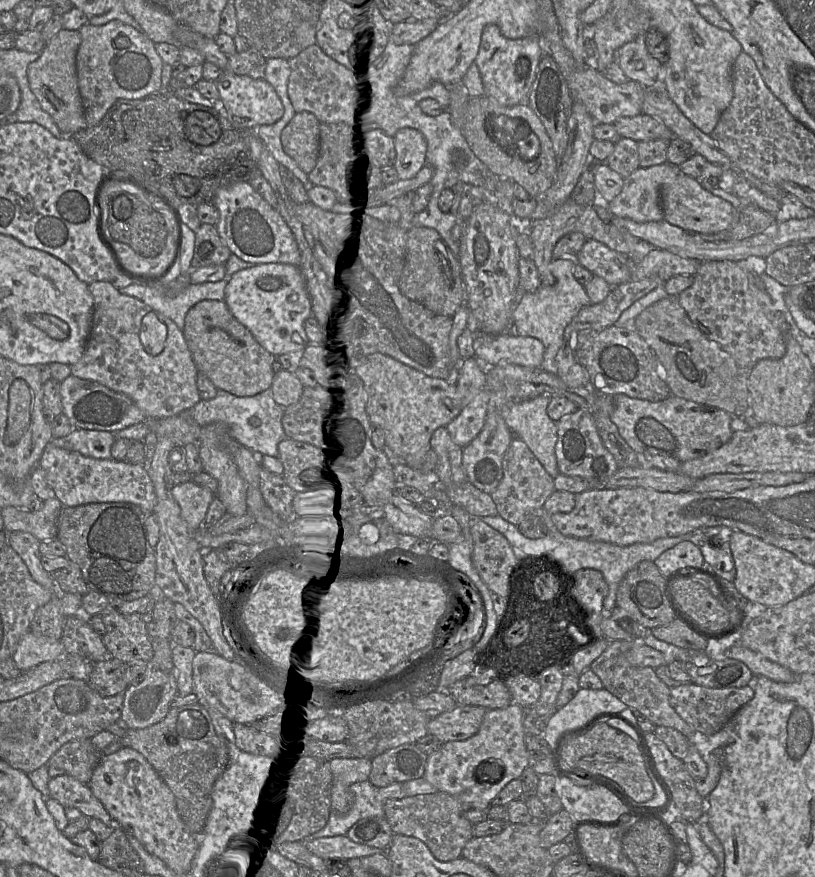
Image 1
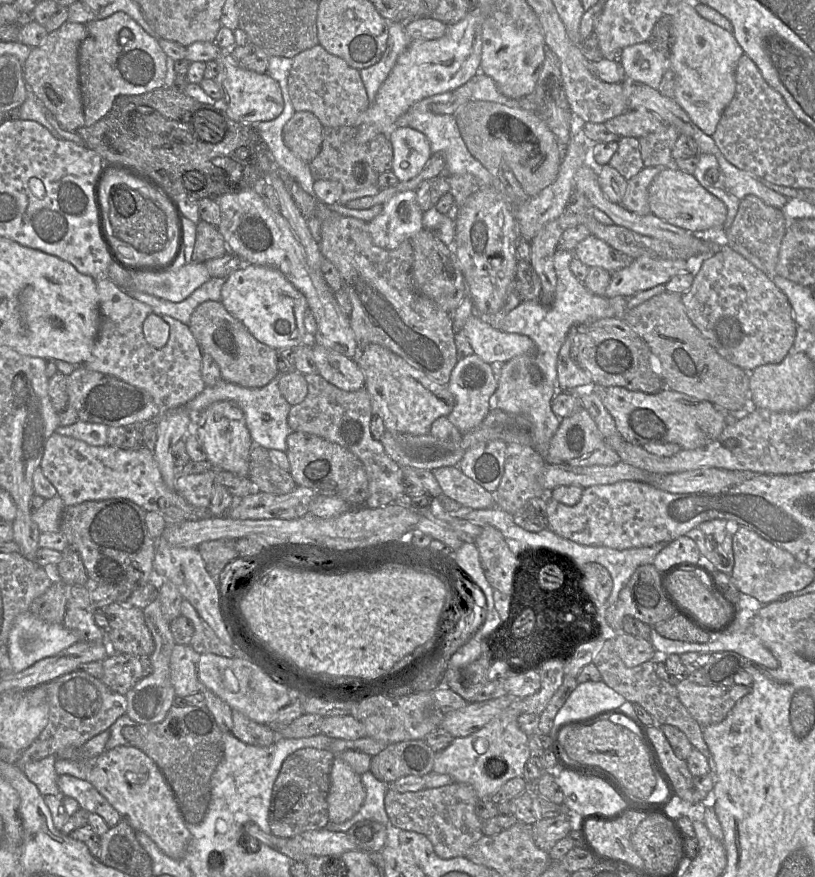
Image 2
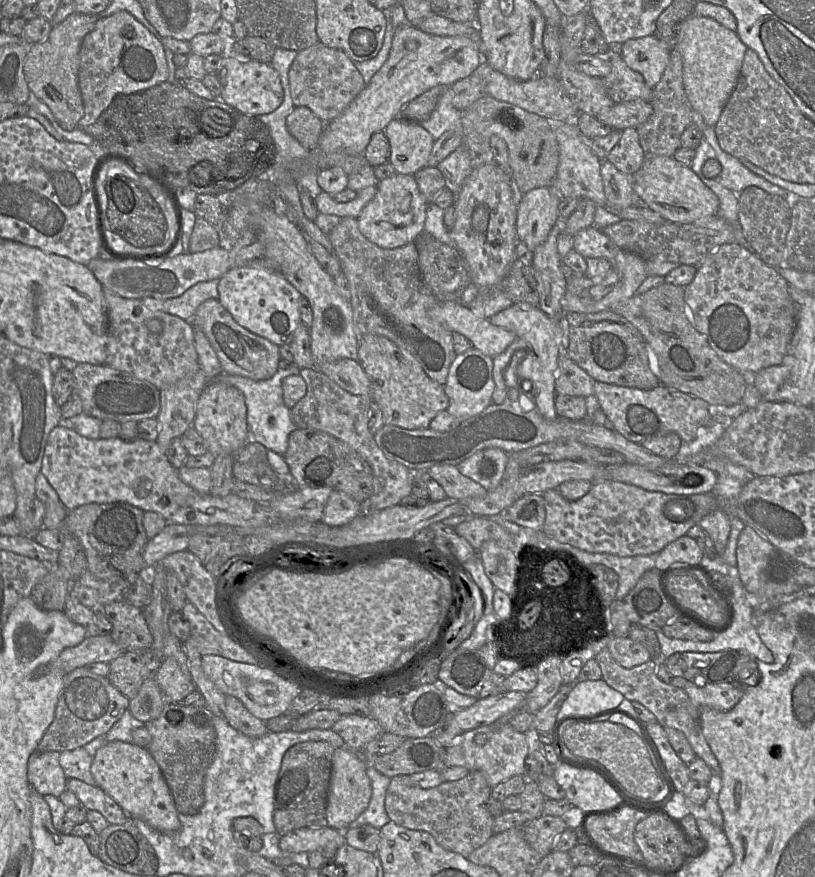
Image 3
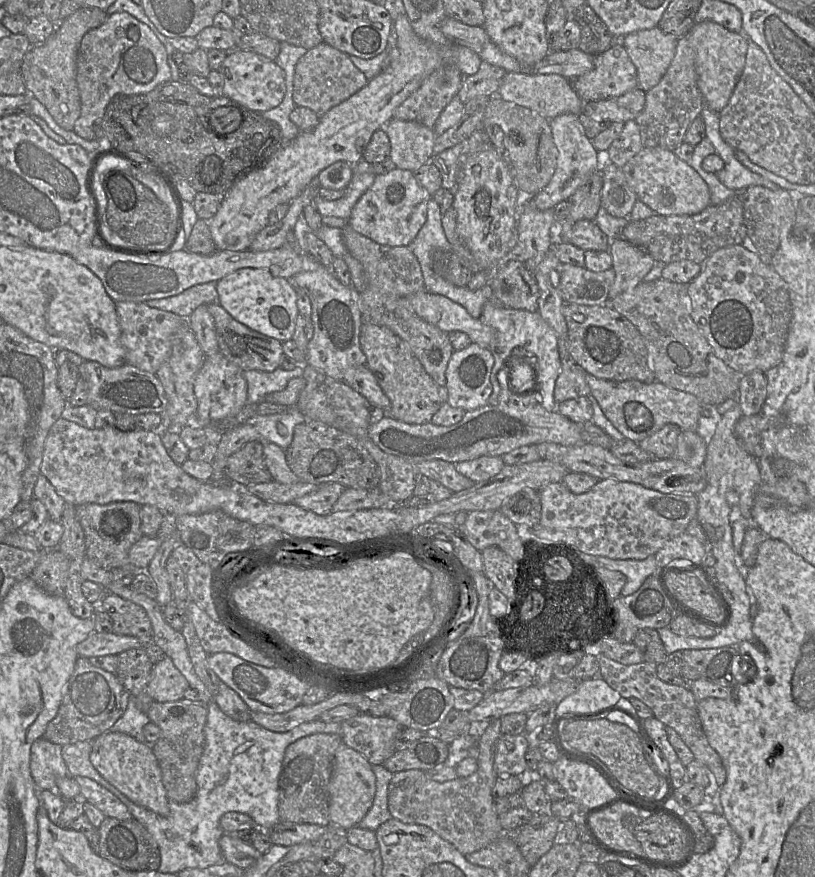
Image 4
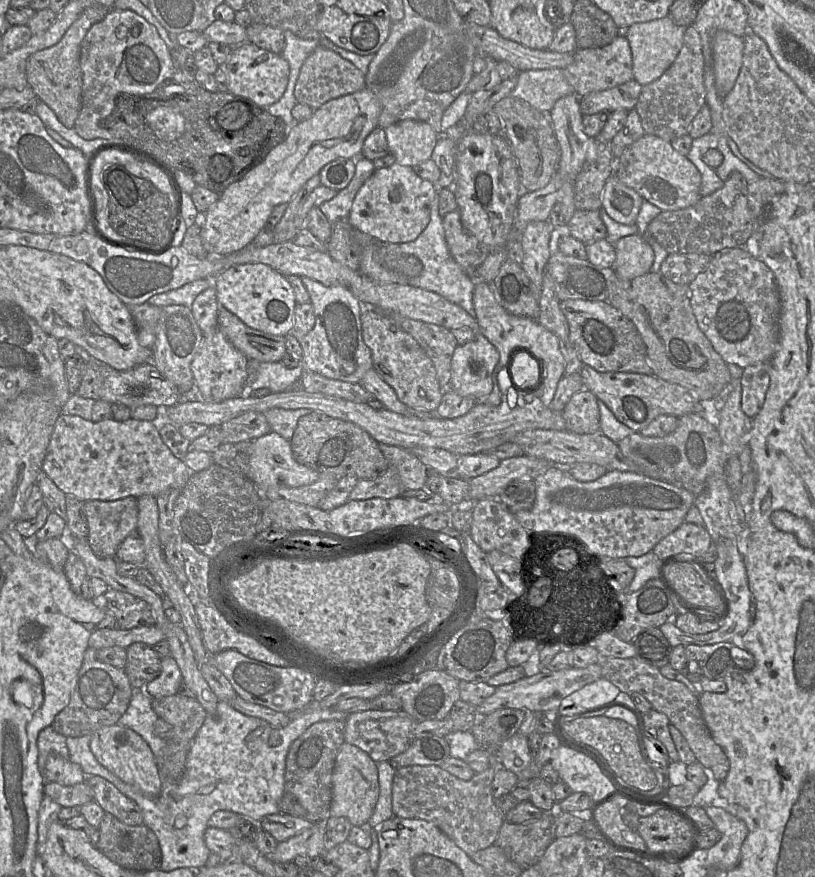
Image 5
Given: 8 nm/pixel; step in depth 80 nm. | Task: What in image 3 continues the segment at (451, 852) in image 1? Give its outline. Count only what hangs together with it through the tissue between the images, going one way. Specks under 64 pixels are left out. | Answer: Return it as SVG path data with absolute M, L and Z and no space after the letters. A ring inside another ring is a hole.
M471 771L466 777L457 781L443 782L437 787L423 789L413 784L409 775L399 775L391 778L385 796L385 810L390 821L411 829L425 831L431 834L444 849L467 857L481 847L494 834L494 818L486 808L486 802L491 797L492 788L480 771Z

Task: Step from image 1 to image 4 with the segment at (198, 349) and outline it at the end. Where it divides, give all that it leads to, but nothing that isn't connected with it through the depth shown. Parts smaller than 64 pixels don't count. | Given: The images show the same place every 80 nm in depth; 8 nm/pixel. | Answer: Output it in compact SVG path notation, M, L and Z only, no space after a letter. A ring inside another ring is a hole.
M219 303L207 304L207 309L212 315L219 351L227 360L240 367L243 371L258 370L272 372L283 360L282 342L254 331L235 320Z

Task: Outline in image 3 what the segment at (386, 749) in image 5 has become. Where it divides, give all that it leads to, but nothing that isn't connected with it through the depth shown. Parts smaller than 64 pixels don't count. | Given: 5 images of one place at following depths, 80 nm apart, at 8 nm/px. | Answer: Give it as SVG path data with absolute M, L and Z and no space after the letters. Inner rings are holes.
M341 715L331 729L356 753L363 753L365 745L384 732L374 718L358 715Z

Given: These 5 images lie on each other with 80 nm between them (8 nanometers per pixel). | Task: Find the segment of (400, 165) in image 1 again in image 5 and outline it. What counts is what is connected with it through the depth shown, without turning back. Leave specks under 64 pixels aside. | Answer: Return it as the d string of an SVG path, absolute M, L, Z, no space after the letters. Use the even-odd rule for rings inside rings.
M403 120L385 128L389 152L396 162L414 167L431 158L438 133L426 122Z

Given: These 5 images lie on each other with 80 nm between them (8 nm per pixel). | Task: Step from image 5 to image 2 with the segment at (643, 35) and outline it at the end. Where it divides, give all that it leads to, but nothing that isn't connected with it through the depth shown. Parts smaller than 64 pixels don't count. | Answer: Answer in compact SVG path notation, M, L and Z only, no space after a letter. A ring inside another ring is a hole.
M645 41L623 48L620 64L627 80L658 89L662 77L668 69L667 60L668 56L655 51Z

